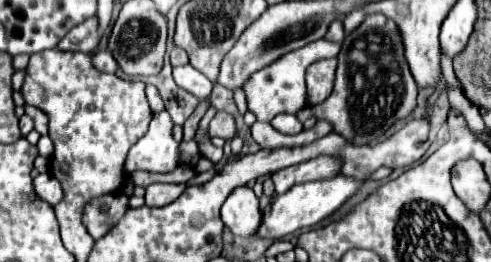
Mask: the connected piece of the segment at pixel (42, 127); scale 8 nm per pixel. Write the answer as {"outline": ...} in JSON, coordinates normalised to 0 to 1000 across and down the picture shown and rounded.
{"outline":[[[49,405],[49,427],[53,427],[53,443],[61,443],[65,458],[69,458],[69,496],[77,504],[77,511],[98,511],[98,450],[94,450],[94,435],[86,427],[86,420],[77,420],[77,412],[69,412],[69,405]]]}

